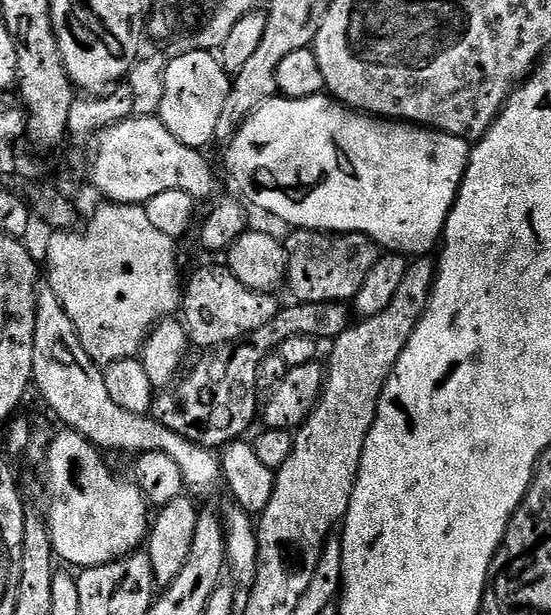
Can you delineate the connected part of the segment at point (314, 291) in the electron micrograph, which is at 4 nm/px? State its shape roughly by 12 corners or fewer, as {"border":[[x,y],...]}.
{"border":[[294,229],[286,282],[300,303],[346,303],[380,254],[367,235]]}

